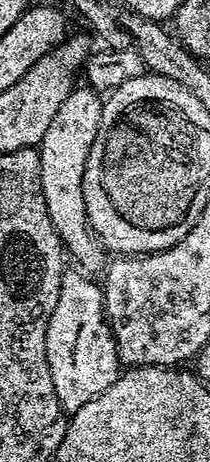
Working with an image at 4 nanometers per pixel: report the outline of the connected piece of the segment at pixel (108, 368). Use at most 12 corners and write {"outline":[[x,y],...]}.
{"outline":[[65,269],[45,331],[64,412],[120,374],[101,287]]}

